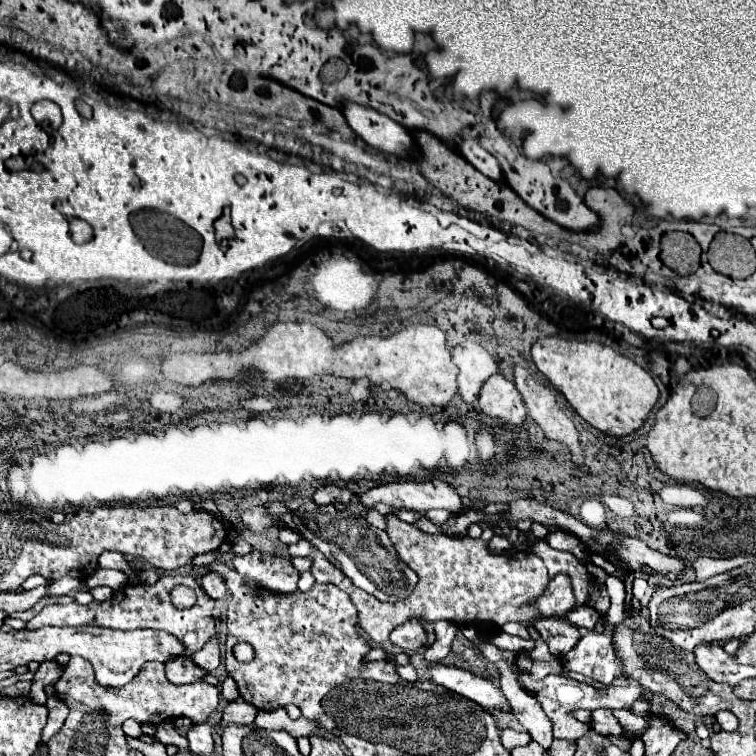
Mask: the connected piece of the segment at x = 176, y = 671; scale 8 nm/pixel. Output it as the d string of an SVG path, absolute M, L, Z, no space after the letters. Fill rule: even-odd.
M190 657L188 659L174 659L166 663L166 677L172 683L196 683L208 675L206 669L198 667Z

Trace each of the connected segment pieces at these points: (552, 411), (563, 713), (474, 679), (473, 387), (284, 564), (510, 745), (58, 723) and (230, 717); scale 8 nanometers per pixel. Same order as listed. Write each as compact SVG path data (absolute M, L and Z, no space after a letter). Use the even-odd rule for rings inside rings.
M512 365L512 367L514 367L514 385L522 395L528 415L544 429L544 435L548 439L566 443L572 451L572 461L582 465L584 455L578 441L578 431L574 423L566 417L566 413L558 407L554 389L538 383L524 367L520 365Z
M516 671L516 681L518 685L524 689L524 691L530 691L536 701L540 703L540 707L544 709L544 713L548 715L548 719L552 721L552 729L554 729L554 737L558 739L568 739L568 741L576 741L580 739L580 735L584 735L584 731L588 731L588 727L584 723L578 723L576 719L572 719L572 711L576 709L630 709L632 703L636 699L646 699L646 701L652 701L652 693L648 689L644 689L642 685L638 683L626 683L626 685L610 685L610 687L592 687L588 683L580 683L580 681L574 681L574 679L568 679L568 677L562 677L562 675L546 675L544 679L540 681L534 681L530 679L528 673L524 671Z
M434 663L429 666L432 681L436 685L446 687L448 691L454 691L474 703L478 703L484 709L500 709L504 713L514 713L510 703L506 701L504 693L488 679L474 675L460 667L446 666Z
M464 341L464 343L456 345L456 347L452 349L452 359L454 359L456 367L460 369L460 373L458 373L458 391L460 391L462 401L464 401L464 403L476 403L482 383L484 383L488 377L492 377L494 373L498 373L496 361L490 357L490 353L488 353L482 345L472 343L472 341Z
M252 551L248 555L240 555L232 559L232 567L246 577L256 579L262 587L276 593L292 593L296 591L296 583L300 573L294 569L288 557L278 557L272 553Z
M504 729L502 731L502 743L508 751L512 751L514 747L520 747L520 745L526 745L528 741L532 741L532 737L524 731L514 731L514 729Z
M58 696L48 697L46 707L48 719L40 739L40 743L44 744L47 744L50 738L60 730L69 713L68 707Z
M236 699L226 705L224 709L224 723L238 723L238 725L250 725L256 717L256 707L250 703L244 703L244 699Z

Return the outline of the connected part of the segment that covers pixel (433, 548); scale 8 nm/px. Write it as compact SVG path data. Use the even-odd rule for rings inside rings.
M388 515L388 535L400 559L418 575L418 585L404 601L380 603L366 591L360 591L342 571L338 571L318 553L314 555L310 569L316 583L332 583L350 595L354 607L358 609L360 627L376 645L384 645L390 631L410 617L422 617L428 621L446 619L452 623L492 621L496 625L540 619L540 611L534 607L534 601L544 593L550 577L544 561L538 555L516 549L492 553L482 539L448 537L444 533L428 535L394 515Z

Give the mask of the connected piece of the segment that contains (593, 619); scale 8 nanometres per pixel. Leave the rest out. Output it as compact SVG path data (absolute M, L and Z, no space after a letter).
M580 605L580 607L572 609L570 613L566 613L564 619L566 619L568 623L572 623L574 627L586 631L586 629L594 629L594 627L596 627L600 615L602 615L602 613L598 613L596 609L588 607L588 605Z

